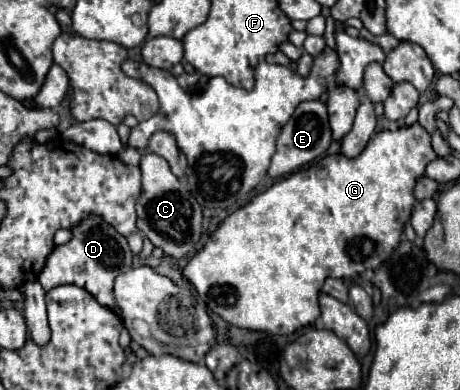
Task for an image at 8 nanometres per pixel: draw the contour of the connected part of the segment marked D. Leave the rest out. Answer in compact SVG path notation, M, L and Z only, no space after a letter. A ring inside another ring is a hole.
M86 215L78 225L72 229L72 239L64 245L54 247L54 251L48 255L44 269L38 275L40 285L48 291L50 287L58 287L62 283L74 283L88 293L94 295L98 303L104 307L114 307L114 293L112 285L116 275L126 273L132 267L132 251L126 243L126 237L120 235L112 225L108 225L98 215Z

